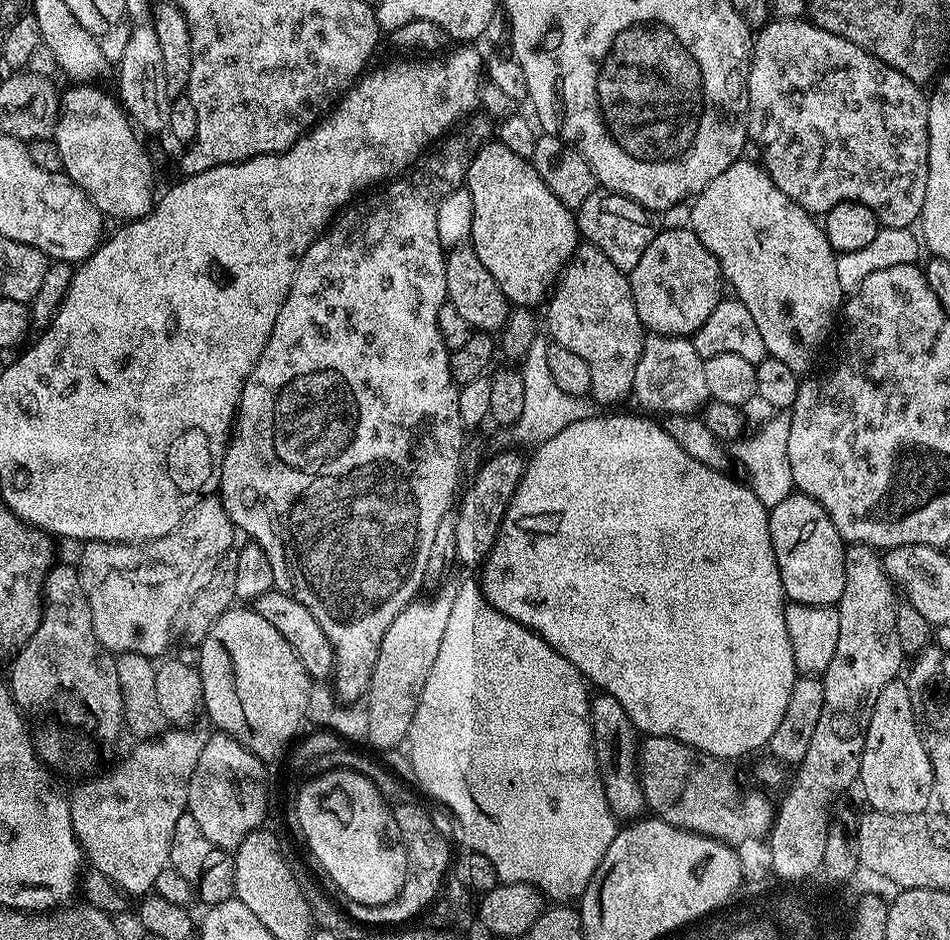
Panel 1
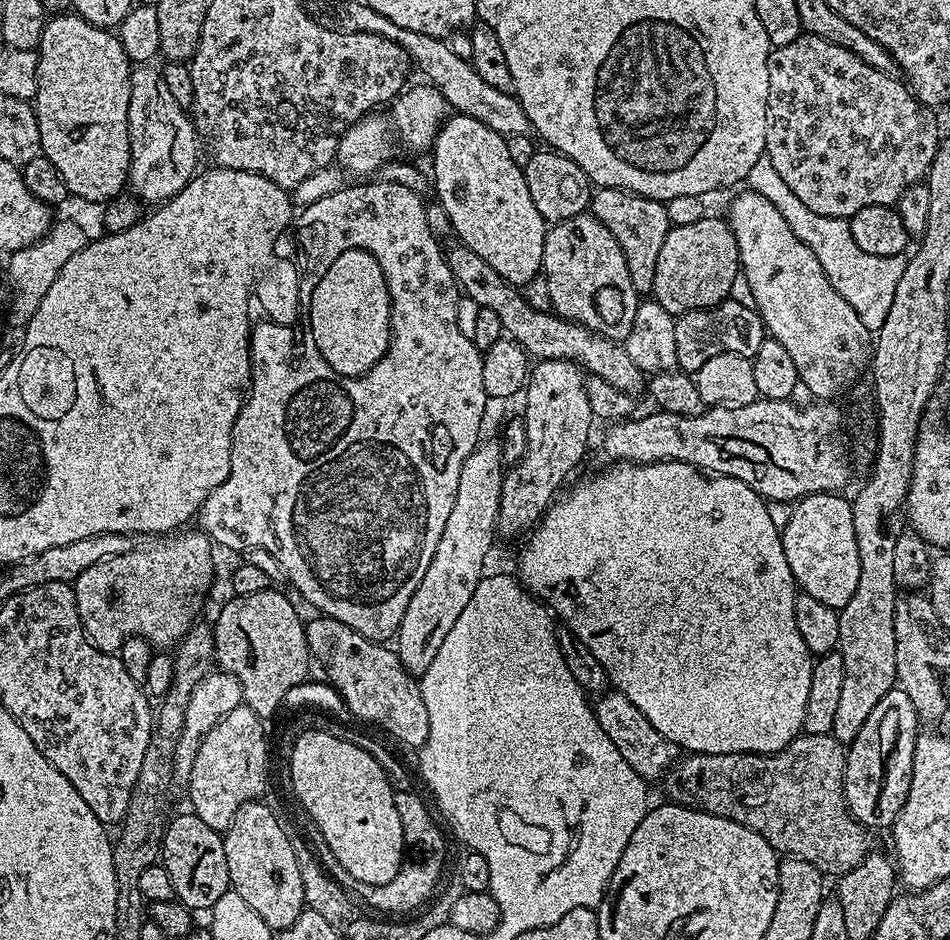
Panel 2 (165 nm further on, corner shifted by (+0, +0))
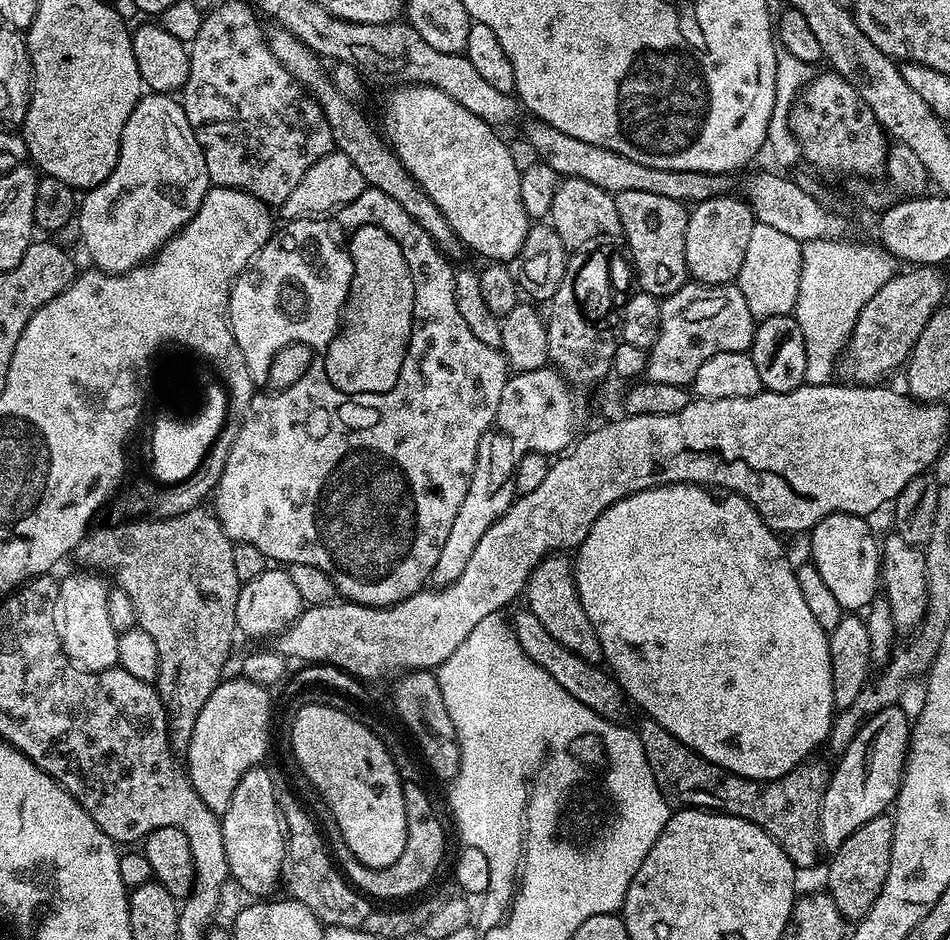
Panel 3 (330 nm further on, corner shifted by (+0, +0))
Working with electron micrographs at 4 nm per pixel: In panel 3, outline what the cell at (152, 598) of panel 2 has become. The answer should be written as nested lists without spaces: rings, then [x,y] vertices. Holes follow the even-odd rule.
[[[76,570],[73,576],[59,581],[62,615],[58,620],[60,641],[69,660],[86,672],[101,672],[107,668],[117,667],[116,637],[114,626],[110,626],[108,613],[109,585],[99,575],[88,570]]]

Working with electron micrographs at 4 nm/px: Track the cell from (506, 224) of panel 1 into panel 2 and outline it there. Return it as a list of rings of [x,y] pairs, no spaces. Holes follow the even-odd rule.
[[[452,114],[440,125],[440,133],[430,149],[432,155],[431,179],[434,181],[435,199],[445,208],[452,223],[452,231],[459,243],[466,245],[482,262],[494,266],[502,278],[513,286],[523,286],[541,275],[544,266],[544,234],[546,222],[534,207],[530,190],[526,187],[524,169],[510,158],[505,137],[499,136],[490,126],[482,126],[478,118]]]

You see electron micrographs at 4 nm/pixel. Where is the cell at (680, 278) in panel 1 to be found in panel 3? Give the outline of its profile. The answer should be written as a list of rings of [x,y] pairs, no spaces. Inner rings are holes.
[[[733,194],[715,196],[695,205],[686,226],[686,266],[693,281],[701,284],[730,284],[742,270],[750,232],[758,222],[747,199]]]

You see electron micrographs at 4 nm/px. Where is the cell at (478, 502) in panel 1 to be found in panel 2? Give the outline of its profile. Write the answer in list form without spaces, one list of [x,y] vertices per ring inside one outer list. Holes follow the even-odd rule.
[[[542,360],[531,365],[526,387],[522,392],[526,454],[504,473],[500,509],[496,515],[496,531],[501,537],[516,536],[523,528],[531,529],[548,511],[550,505],[557,499],[558,493],[565,487],[563,486],[564,479],[579,466],[580,459],[588,448],[588,435],[592,432],[592,424],[594,425],[590,398],[586,398],[585,379],[585,373],[580,365],[572,363],[571,360]]]

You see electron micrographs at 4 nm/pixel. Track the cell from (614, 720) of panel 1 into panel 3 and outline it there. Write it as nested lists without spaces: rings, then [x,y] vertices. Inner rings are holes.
[[[564,554],[546,556],[533,570],[526,589],[526,597],[528,596],[526,608],[534,614],[534,618],[538,618],[538,622],[542,622],[542,626],[546,626],[546,634],[550,634],[554,642],[562,642],[566,650],[578,654],[578,658],[586,662],[600,664],[604,659],[602,642],[598,642],[598,634],[590,618],[586,618],[586,610],[582,610],[582,602],[576,589],[574,564],[566,557]]]

